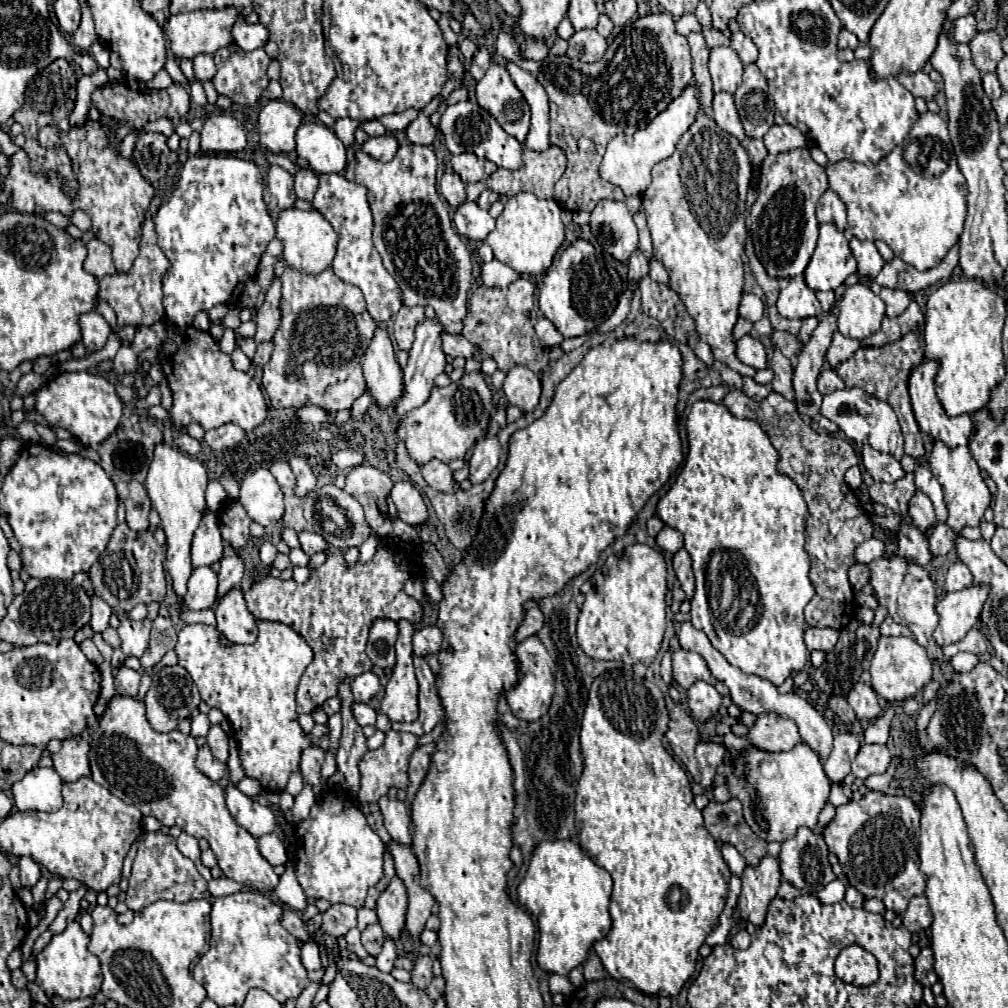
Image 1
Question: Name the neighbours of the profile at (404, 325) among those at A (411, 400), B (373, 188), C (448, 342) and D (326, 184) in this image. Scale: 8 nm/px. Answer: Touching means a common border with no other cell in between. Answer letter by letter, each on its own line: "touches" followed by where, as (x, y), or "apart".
A: touches (414, 334)
B: touches (413, 305)
C: apart
D: touches (396, 312)

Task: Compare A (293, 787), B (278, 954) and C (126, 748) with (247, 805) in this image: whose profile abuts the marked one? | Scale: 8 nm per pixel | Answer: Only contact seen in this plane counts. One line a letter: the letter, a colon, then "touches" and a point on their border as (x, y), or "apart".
A: apart
B: apart
C: touches (233, 817)

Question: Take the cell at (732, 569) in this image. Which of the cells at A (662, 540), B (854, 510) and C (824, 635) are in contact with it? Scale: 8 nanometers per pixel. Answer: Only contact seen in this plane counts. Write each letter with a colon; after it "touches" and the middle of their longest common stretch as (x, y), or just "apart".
A: touches (679, 532)
B: touches (797, 488)
C: touches (804, 640)

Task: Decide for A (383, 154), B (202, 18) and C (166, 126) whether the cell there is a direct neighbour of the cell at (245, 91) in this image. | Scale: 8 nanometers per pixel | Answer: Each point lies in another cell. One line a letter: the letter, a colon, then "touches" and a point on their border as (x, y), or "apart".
A: apart
B: touches (223, 46)
C: apart

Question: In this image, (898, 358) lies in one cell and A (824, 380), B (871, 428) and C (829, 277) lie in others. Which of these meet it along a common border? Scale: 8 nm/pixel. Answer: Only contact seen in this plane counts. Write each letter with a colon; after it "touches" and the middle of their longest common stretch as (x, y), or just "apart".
A: touches (840, 377)
B: touches (889, 404)
C: apart

